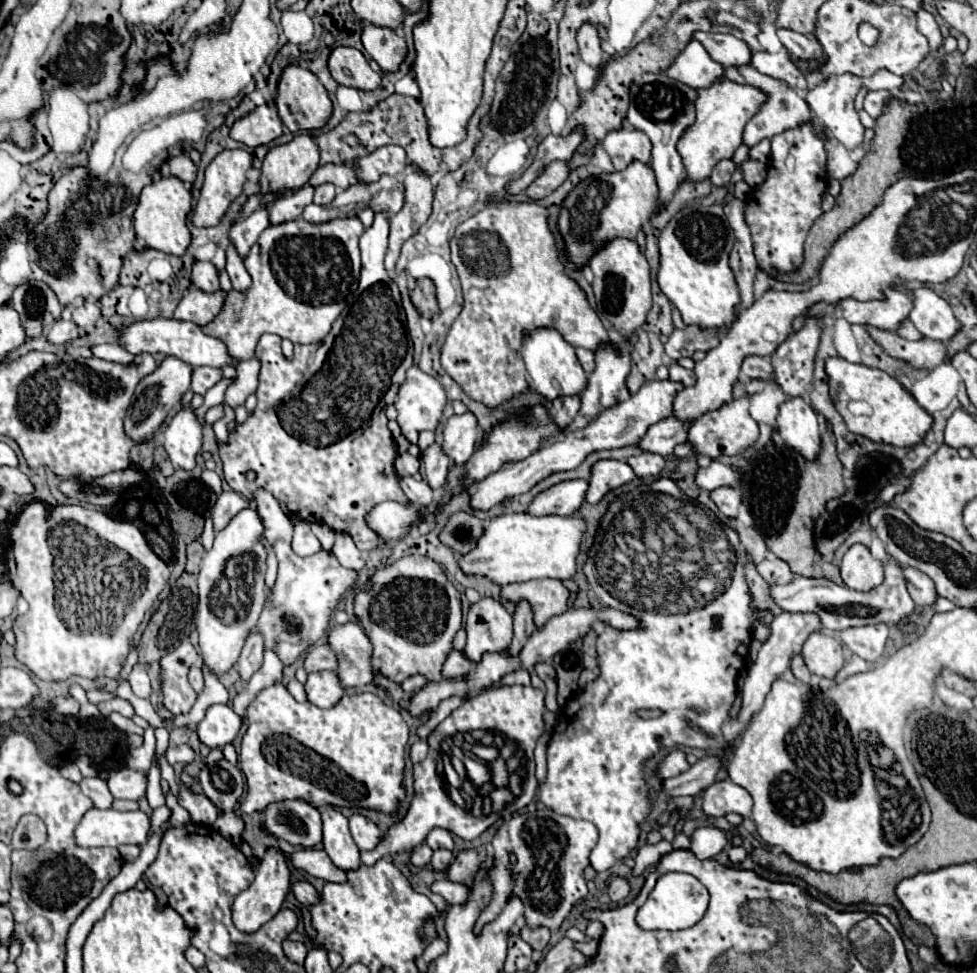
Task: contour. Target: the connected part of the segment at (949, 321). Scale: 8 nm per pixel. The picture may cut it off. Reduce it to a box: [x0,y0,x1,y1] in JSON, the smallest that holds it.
[909,287,961,343]

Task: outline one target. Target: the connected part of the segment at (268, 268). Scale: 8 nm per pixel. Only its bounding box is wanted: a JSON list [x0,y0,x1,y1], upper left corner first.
[201,217,363,361]

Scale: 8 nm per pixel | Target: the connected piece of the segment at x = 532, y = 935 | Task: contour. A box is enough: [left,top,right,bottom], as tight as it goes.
[519,927,549,951]

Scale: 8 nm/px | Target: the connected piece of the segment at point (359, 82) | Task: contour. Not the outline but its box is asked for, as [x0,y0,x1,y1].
[329,47,381,91]

